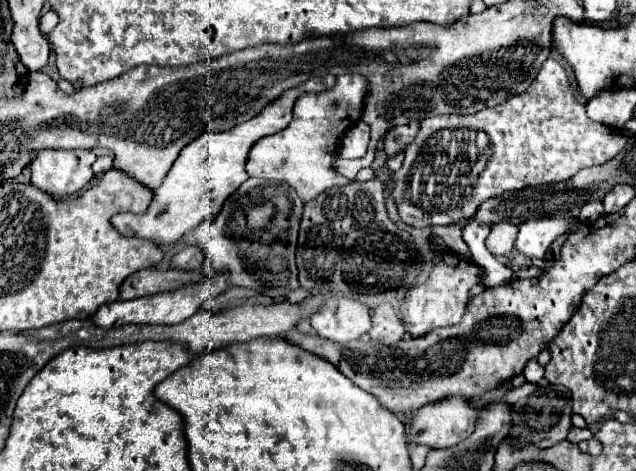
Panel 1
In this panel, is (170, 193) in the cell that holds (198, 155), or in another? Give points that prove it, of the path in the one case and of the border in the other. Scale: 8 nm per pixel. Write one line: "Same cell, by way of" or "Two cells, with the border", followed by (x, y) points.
Same cell, by way of (187, 175)

